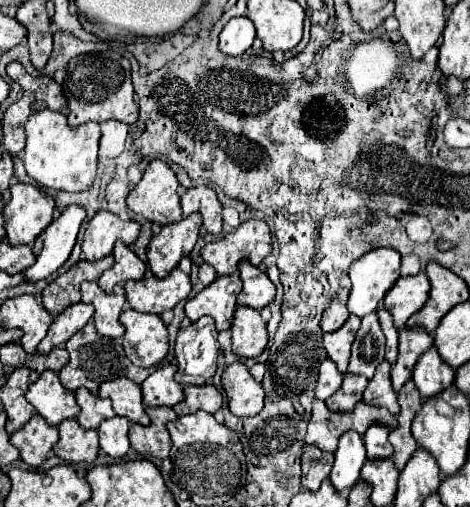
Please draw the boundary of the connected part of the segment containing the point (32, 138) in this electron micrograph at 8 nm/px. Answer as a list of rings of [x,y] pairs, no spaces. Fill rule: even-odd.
[[[53,110],[35,112],[25,124],[27,146],[23,150],[23,162],[27,174],[43,188],[83,192],[93,186],[97,174],[97,150],[101,140],[101,128],[97,122],[87,122],[83,126],[71,128],[67,116]]]

